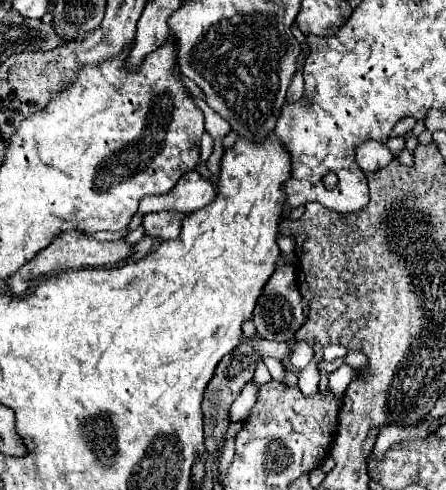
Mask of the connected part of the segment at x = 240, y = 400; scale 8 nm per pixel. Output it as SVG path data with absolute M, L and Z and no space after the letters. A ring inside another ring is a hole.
M247 383L241 391L241 395L235 399L235 403L231 405L231 411L229 411L229 423L237 423L237 421L243 421L247 419L251 407L255 405L255 395L257 395L257 387L253 383Z

